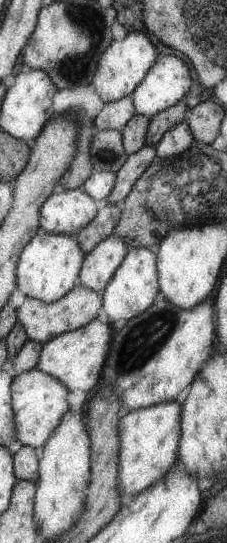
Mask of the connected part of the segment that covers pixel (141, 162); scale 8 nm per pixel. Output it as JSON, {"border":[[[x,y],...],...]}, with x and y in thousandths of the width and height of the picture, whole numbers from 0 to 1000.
{"border":[[[643,267],[604,282],[564,285],[555,302],[515,319],[502,350],[471,361],[471,372],[498,378],[542,374],[586,352],[617,326],[670,306],[696,289],[692,271]]]}

